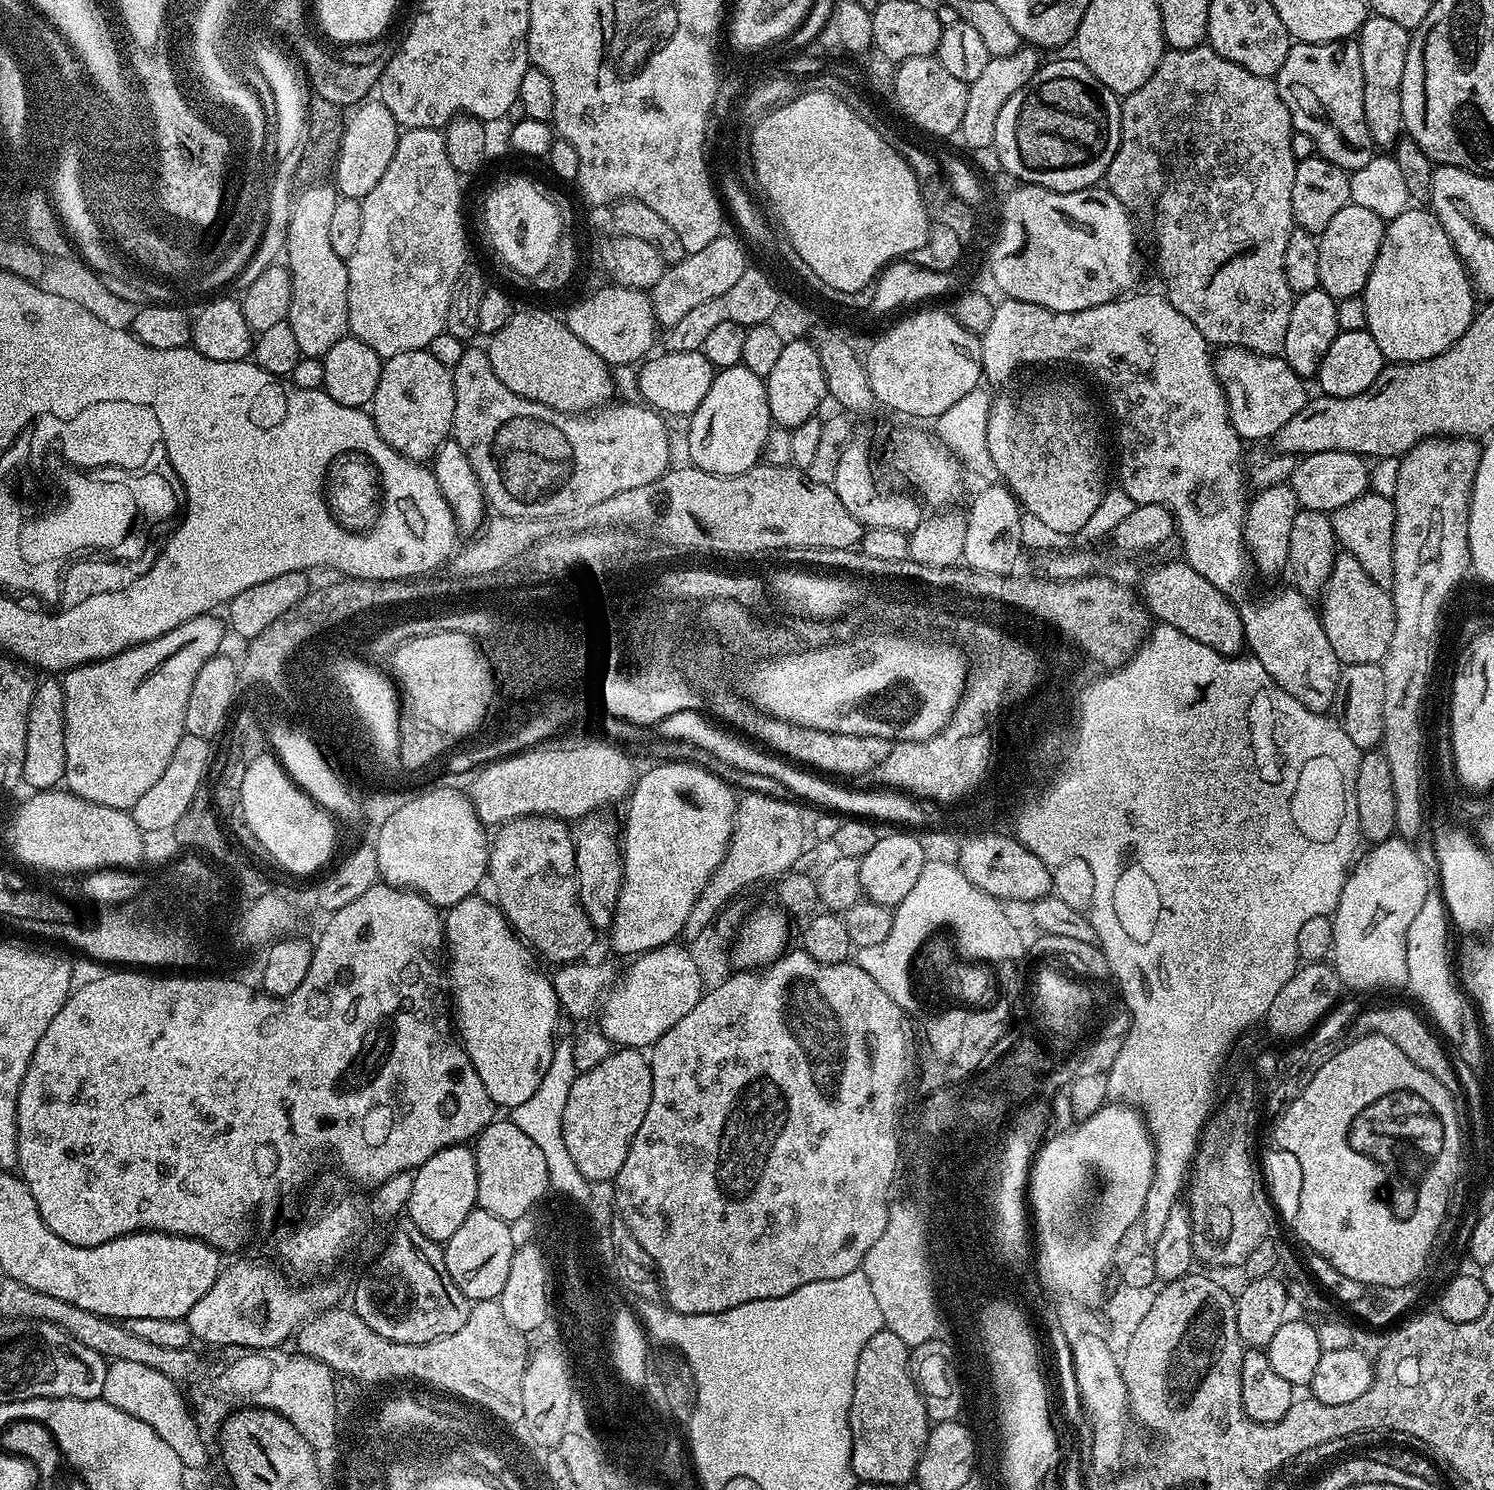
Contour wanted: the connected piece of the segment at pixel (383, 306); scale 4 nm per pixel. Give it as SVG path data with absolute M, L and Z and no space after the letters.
M409 128L401 131L400 141L394 150L394 158L390 158L390 166L386 166L386 174L382 174L378 186L370 190L360 201L362 206L362 234L358 237L358 250L346 262L348 266L348 326L351 335L357 336L370 350L374 350L381 358L394 354L402 354L419 348L427 349L438 334L446 330L446 314L450 314L450 298L454 294L454 286L458 282L460 272L469 263L468 232L464 229L464 196L460 193L461 173L456 171L450 162L448 147L444 141L445 133L434 128Z

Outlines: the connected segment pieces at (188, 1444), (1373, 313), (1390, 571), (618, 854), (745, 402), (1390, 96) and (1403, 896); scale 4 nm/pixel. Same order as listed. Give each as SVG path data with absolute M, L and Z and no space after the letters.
M114 1360L106 1370L106 1386L102 1398L110 1402L110 1406L126 1410L126 1414L138 1418L138 1422L146 1422L146 1426L150 1426L150 1430L154 1430L154 1434L158 1434L158 1438L162 1438L162 1442L166 1442L170 1450L178 1454L185 1469L204 1468L210 1464L210 1460L203 1455L204 1433L197 1424L189 1401L180 1393L180 1388L177 1381L166 1378L166 1374L161 1374L151 1366Z
M1409 206L1405 212L1387 221L1378 258L1362 293L1366 302L1366 330L1374 342L1378 342L1378 350L1382 350L1385 361L1398 364L1416 364L1419 360L1442 354L1466 334L1478 311L1478 296L1472 286L1472 277L1460 261L1442 222L1438 222L1431 210L1424 209L1423 212L1420 208L1423 207Z
M1369 490L1364 495L1346 502L1338 511L1331 513L1333 534L1337 545L1348 552L1362 565L1362 570L1378 582L1378 586L1391 589L1394 582L1394 522L1396 511L1391 495L1383 496L1380 492Z
M589 814L579 821L575 829L576 871L575 887L578 889L579 903L586 916L597 930L611 929L616 914L616 903L624 881L622 863L622 840L618 828L601 814Z
M741 363L732 368L719 369L713 375L712 385L710 391L706 393L706 398L702 398L702 406L698 406L698 410L692 413L686 425L689 438L688 460L695 467L710 474L723 476L742 474L746 470L755 468L764 450L766 434L774 426L768 405L768 386L765 377L746 370Z
M1369 15L1358 33L1362 54L1362 110L1364 121L1370 130L1373 145L1388 150L1401 139L1404 132L1402 118L1402 70L1406 70L1406 54L1410 39L1409 29L1390 22L1390 18Z
M1396 834L1372 844L1369 852L1351 865L1344 880L1342 898L1338 898L1338 906L1330 917L1330 963L1345 989L1368 992L1371 988L1407 985L1406 934L1430 894L1428 872L1419 854L1408 844L1411 843L1407 839Z

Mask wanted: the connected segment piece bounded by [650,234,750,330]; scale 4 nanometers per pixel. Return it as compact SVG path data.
M721 234L705 246L703 250L690 252L671 266L665 267L662 278L650 290L652 302L656 306L656 322L661 329L674 326L689 310L702 306L702 302L710 302L710 298L718 298L718 294L726 294L730 286L736 285L738 278L750 266L748 252L744 249L743 239L735 240L729 234Z

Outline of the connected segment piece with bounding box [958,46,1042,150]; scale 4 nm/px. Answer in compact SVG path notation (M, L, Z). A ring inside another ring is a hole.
M1021 46L1014 54L1005 56L989 56L982 74L974 78L968 85L966 94L966 114L962 114L962 122L958 133L959 139L964 139L975 150L983 150L994 144L994 130L998 126L998 114L1026 82L1039 70L1042 57L1041 53L1032 46Z

